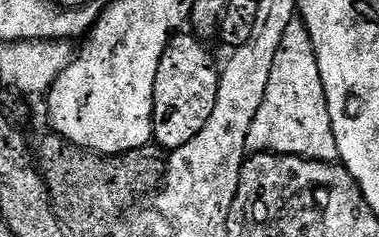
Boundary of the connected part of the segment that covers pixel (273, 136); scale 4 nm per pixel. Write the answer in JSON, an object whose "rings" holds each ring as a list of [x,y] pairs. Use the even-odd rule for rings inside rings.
{"rings":[[[300,20],[284,28],[284,38],[280,40],[276,58],[272,60],[272,74],[268,76],[260,110],[256,112],[248,132],[246,149],[250,152],[294,154],[317,162],[339,161],[324,84],[320,80],[320,64],[316,64],[316,48],[308,28]]]}

